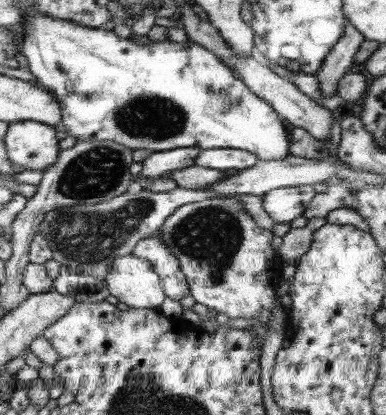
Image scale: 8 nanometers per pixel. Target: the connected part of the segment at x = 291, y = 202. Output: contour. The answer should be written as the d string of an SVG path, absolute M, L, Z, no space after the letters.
M312 185L290 186L267 192L262 196L262 204L272 220L284 224L302 216L315 196Z

